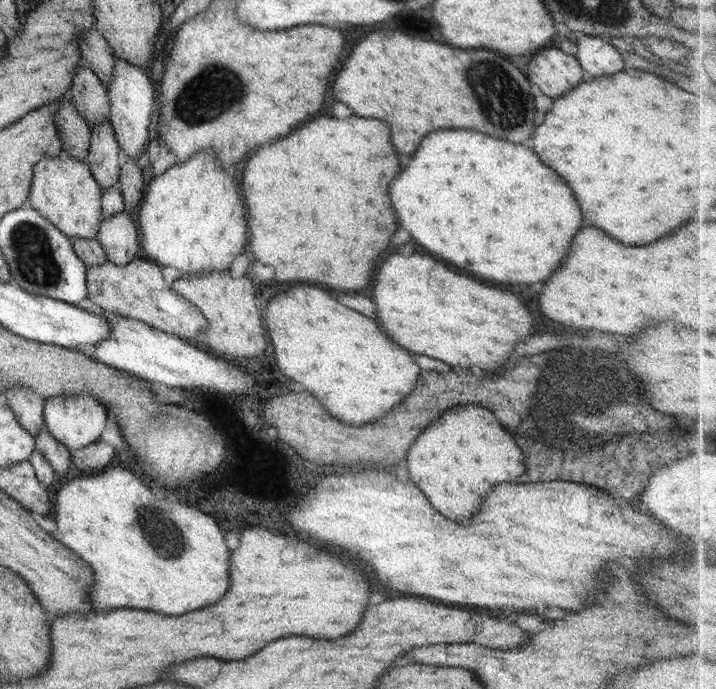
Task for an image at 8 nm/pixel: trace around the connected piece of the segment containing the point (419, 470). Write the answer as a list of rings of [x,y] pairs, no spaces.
[[[464,404],[444,411],[408,450],[406,468],[414,484],[426,494],[430,504],[456,522],[480,509],[486,492],[500,482],[512,482],[526,470],[521,448],[495,414],[480,405]]]

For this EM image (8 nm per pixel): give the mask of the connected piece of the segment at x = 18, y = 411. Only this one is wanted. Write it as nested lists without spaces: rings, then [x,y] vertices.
[[[8,387],[3,394],[16,420],[36,438],[36,434],[45,426],[43,398],[34,389],[24,387]]]

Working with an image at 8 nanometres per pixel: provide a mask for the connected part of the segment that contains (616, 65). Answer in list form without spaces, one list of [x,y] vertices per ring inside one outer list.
[[[584,35],[575,40],[578,52],[576,58],[586,72],[600,78],[606,74],[616,74],[625,68],[621,52],[599,36]]]

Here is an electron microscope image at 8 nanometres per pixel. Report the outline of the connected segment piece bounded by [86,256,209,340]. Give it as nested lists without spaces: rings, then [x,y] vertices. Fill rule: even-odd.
[[[138,256],[125,266],[117,266],[108,260],[101,266],[90,266],[86,271],[88,298],[106,313],[114,313],[144,321],[148,326],[157,328],[172,336],[180,336],[184,340],[196,338],[204,328],[208,327],[208,320],[192,302],[182,298],[172,285],[164,281],[162,267],[150,260]]]

